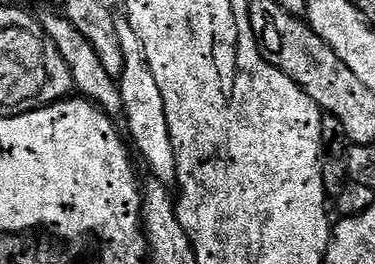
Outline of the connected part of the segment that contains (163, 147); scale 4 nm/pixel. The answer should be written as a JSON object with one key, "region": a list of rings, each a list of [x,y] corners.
{"region":[[[117,19],[115,31],[119,31],[119,47],[123,47],[123,71],[121,76],[116,78],[116,82],[123,99],[121,111],[123,122],[125,121],[126,127],[129,128],[128,140],[136,156],[141,156],[146,167],[153,172],[150,173],[152,180],[162,181],[170,187],[176,186],[177,164],[173,144],[169,138],[163,95],[159,95],[159,83],[155,83],[155,75],[151,75],[151,67],[146,63],[145,52],[139,43],[139,35],[135,35],[131,23],[127,19]]]}

